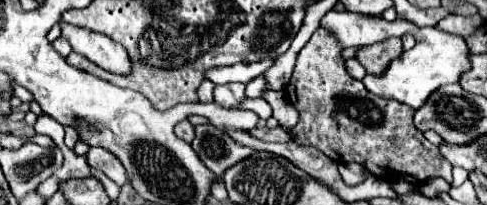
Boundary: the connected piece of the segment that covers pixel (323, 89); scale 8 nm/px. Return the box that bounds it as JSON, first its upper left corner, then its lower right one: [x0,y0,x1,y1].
[286,27,452,185]

